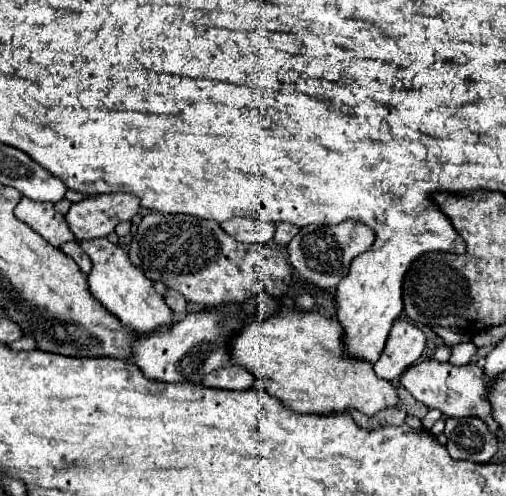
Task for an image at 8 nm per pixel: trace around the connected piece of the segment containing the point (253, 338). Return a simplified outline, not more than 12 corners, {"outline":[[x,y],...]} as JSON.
{"outline":[[283,310],[229,340],[295,412],[399,404],[339,322]]}

